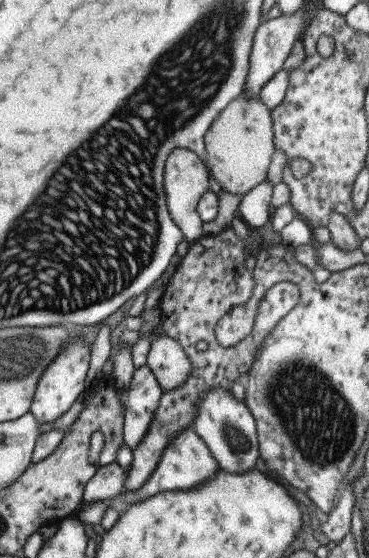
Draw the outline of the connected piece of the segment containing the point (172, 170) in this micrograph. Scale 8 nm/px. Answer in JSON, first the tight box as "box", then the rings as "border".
{"box":[163,148,209,240],"border":[[[175,148],[167,155],[163,167],[163,189],[166,208],[171,222],[183,233],[185,240],[194,240],[202,235],[202,222],[196,212],[196,205],[201,195],[209,191],[208,168],[205,159],[187,148]]]}

